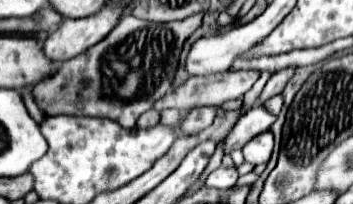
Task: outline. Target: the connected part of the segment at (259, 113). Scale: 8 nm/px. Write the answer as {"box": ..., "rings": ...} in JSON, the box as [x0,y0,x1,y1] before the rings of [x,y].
{"box":[224,105,276,153],"rings":[[[262,105],[252,107],[246,115],[242,115],[238,119],[238,123],[234,125],[234,129],[226,137],[224,153],[230,153],[232,149],[242,149],[252,137],[268,131],[274,121],[276,121],[276,115],[270,113],[268,109],[264,109]]]}

